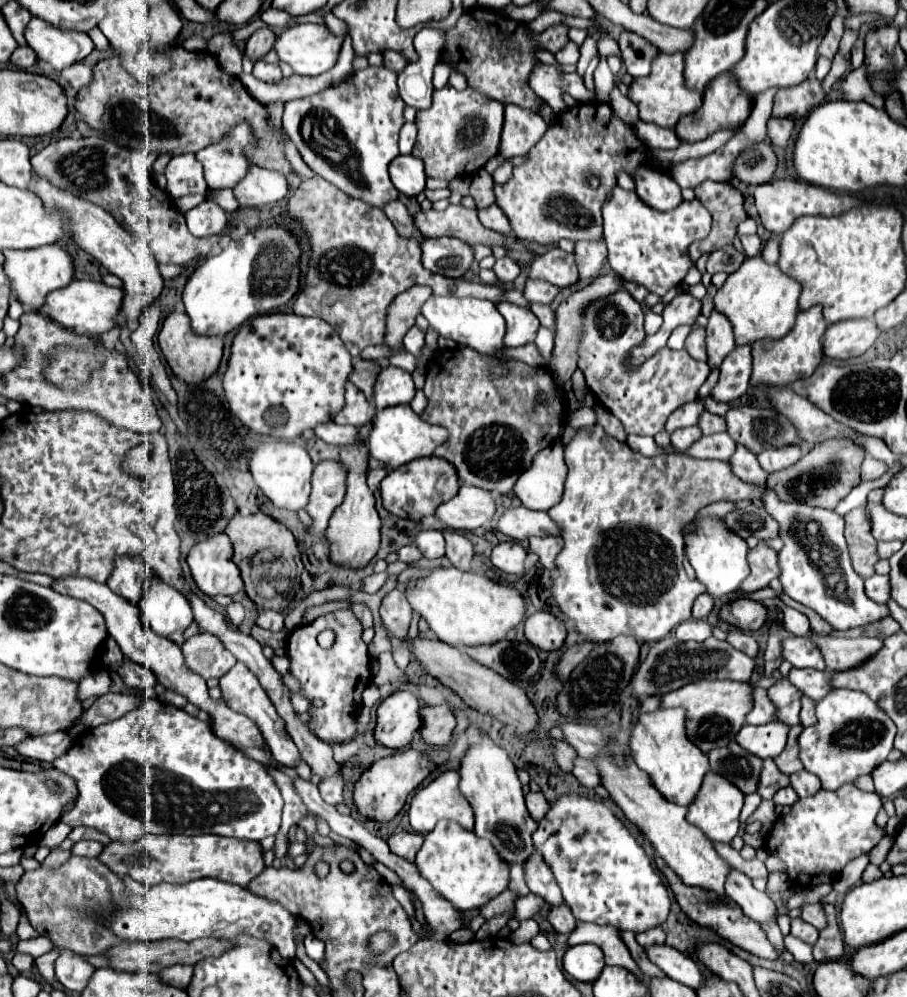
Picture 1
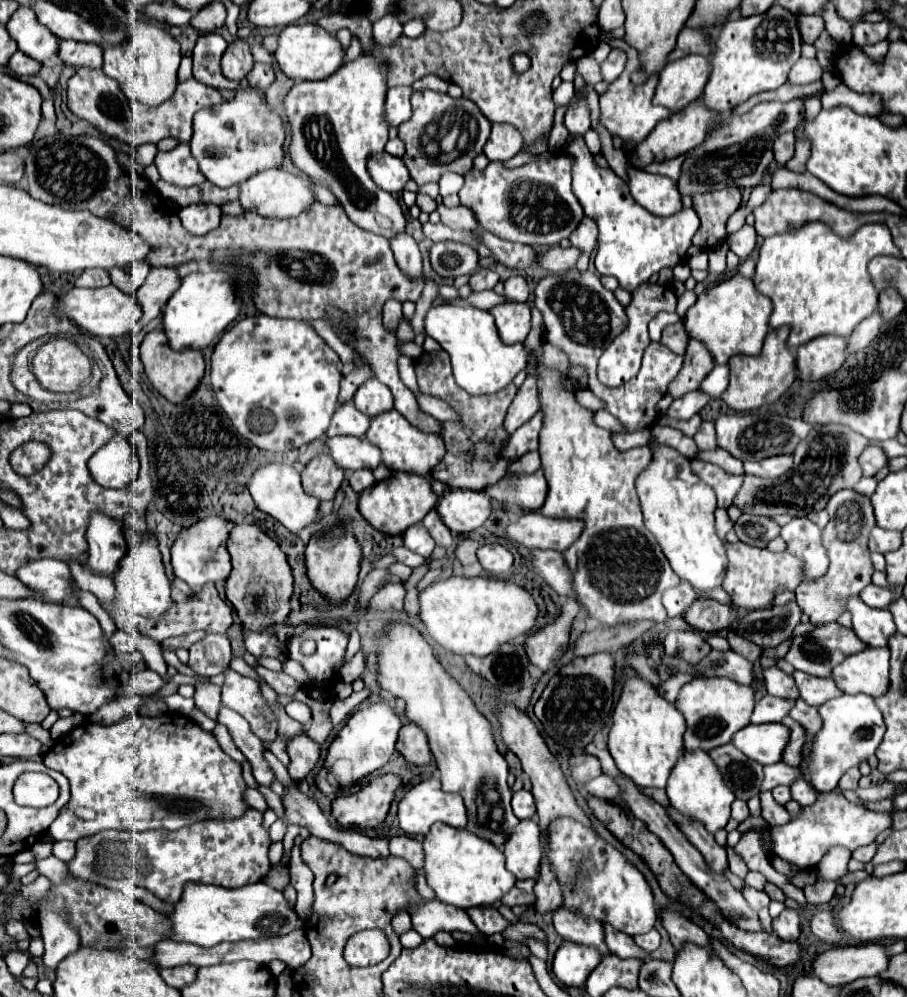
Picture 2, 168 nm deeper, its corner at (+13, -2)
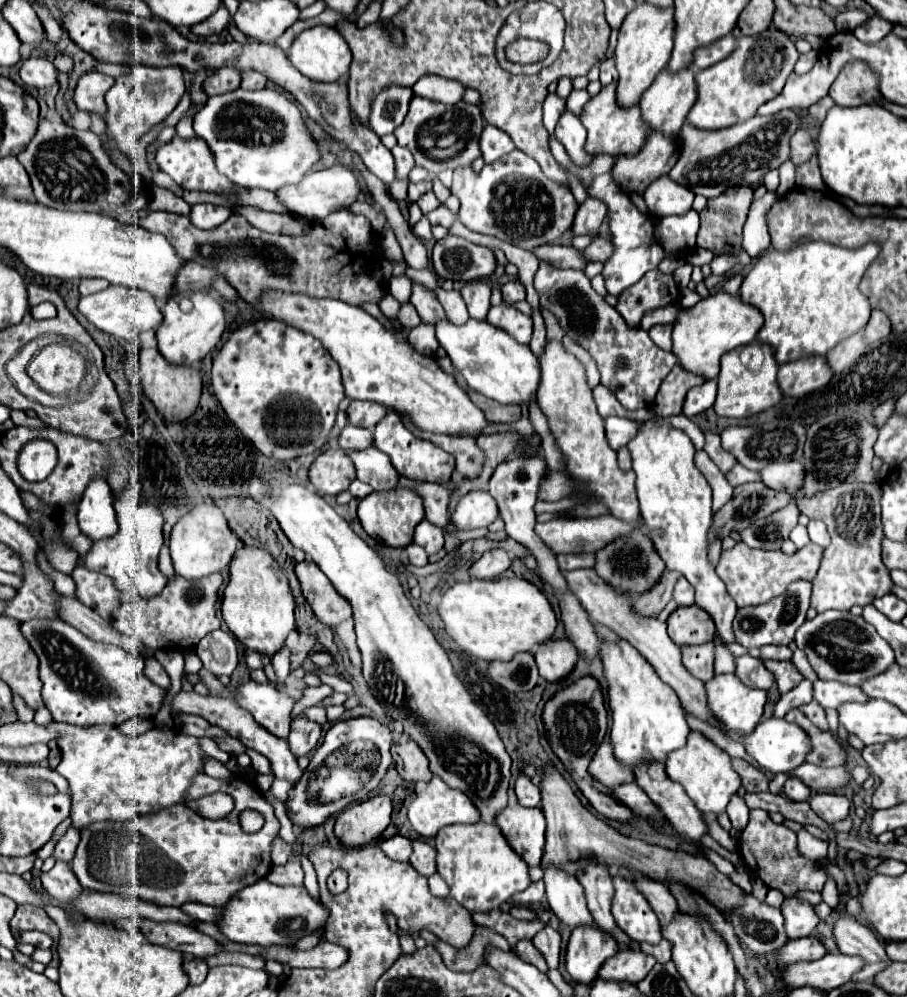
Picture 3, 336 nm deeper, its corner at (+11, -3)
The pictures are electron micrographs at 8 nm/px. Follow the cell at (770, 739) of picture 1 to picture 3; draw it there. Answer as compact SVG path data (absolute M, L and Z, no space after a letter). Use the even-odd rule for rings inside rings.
M770 718L764 720L756 726L756 730L752 734L748 734L746 738L746 752L764 768L772 770L772 772L790 772L796 770L798 766L802 766L806 762L806 754L810 752L810 738L808 734L796 726L786 722L784 718Z

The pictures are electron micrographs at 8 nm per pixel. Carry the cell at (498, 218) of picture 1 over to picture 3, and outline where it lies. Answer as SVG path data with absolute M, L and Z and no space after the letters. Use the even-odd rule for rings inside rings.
M440 204L436 210L428 212L428 214L426 214L426 218L430 220L430 224L432 224L432 226L440 224L440 226L444 226L444 228L450 228L450 224L456 220L456 214L452 214L446 206L442 206L442 204Z

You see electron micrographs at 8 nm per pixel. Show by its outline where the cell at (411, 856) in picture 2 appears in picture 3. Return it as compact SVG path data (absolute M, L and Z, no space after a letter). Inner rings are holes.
M414 840L414 852L410 856L410 864L422 876L432 876L436 872L436 850L422 840Z

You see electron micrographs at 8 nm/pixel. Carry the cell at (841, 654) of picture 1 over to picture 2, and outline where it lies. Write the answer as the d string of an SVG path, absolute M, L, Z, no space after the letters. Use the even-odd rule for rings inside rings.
M868 647L836 665L836 669L832 669L832 679L844 693L880 697L888 689L888 659L890 651L886 647Z

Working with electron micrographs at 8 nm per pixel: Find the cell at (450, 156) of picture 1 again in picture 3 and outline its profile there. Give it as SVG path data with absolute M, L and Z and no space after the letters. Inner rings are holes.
M414 96L410 102L410 110L402 126L394 130L400 146L406 146L416 164L426 168L432 174L440 174L446 168L470 166L480 156L480 134L482 134L482 114L476 106L468 102L458 102L456 106L446 106L440 102L426 100L422 96Z

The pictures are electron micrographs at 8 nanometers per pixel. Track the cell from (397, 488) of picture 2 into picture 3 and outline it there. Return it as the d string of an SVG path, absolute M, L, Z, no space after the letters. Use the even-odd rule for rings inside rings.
M396 488L390 492L372 492L358 502L358 520L370 538L392 548L406 548L408 544L412 544L416 524L424 520L422 498L418 498L418 494L410 488Z

